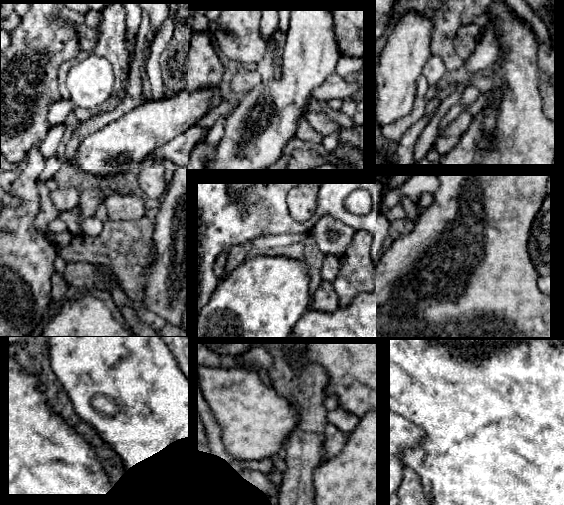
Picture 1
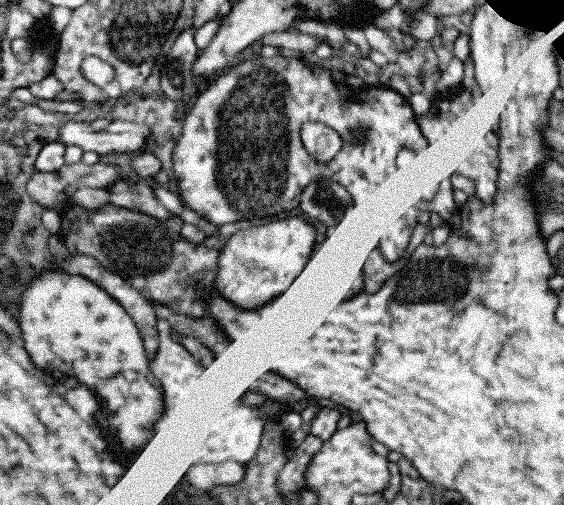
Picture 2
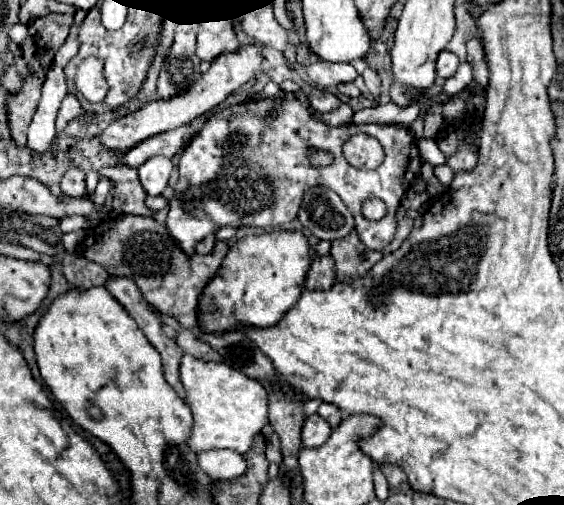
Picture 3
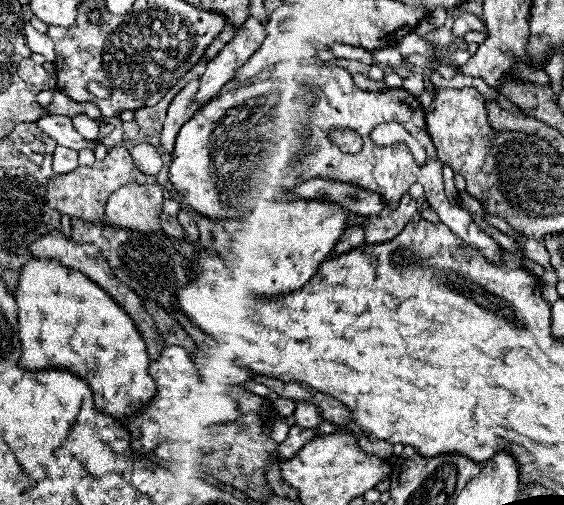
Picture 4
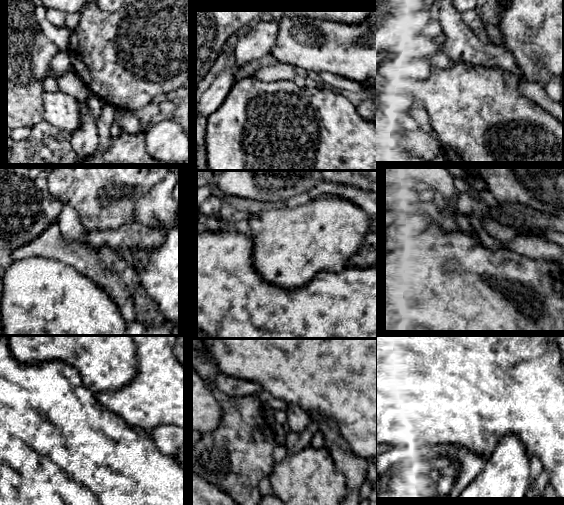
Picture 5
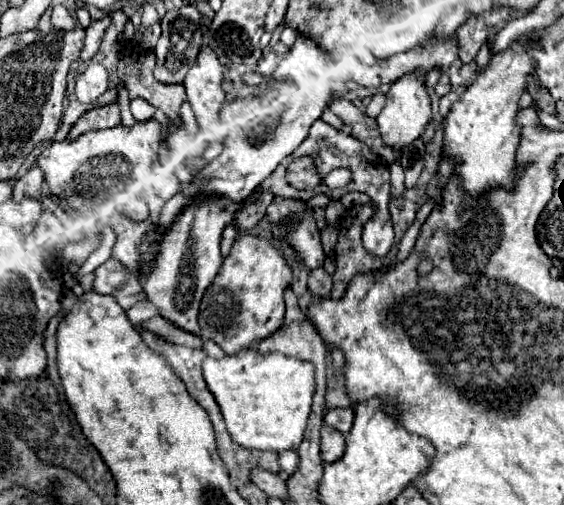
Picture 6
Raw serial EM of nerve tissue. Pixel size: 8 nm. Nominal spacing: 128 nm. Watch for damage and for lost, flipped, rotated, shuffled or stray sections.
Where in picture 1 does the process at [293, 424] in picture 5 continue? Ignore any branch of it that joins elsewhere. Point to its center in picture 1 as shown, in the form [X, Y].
[336, 440]

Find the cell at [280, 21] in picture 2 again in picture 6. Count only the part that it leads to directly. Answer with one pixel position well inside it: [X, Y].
[97, 173]

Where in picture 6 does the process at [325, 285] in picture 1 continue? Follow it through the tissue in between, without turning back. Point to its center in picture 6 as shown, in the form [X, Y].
[319, 283]

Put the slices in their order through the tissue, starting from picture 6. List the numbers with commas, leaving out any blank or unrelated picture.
6, 1, 3, 2, 4, 5

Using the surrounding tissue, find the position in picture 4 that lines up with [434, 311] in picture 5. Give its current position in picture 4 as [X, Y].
[419, 319]

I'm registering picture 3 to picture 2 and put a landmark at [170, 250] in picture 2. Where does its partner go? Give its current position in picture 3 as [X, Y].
[177, 252]

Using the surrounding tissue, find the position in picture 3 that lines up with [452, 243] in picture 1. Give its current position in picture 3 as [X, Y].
[466, 236]

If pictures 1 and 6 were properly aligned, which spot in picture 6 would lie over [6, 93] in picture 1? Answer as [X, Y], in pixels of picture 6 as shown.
[6, 96]

